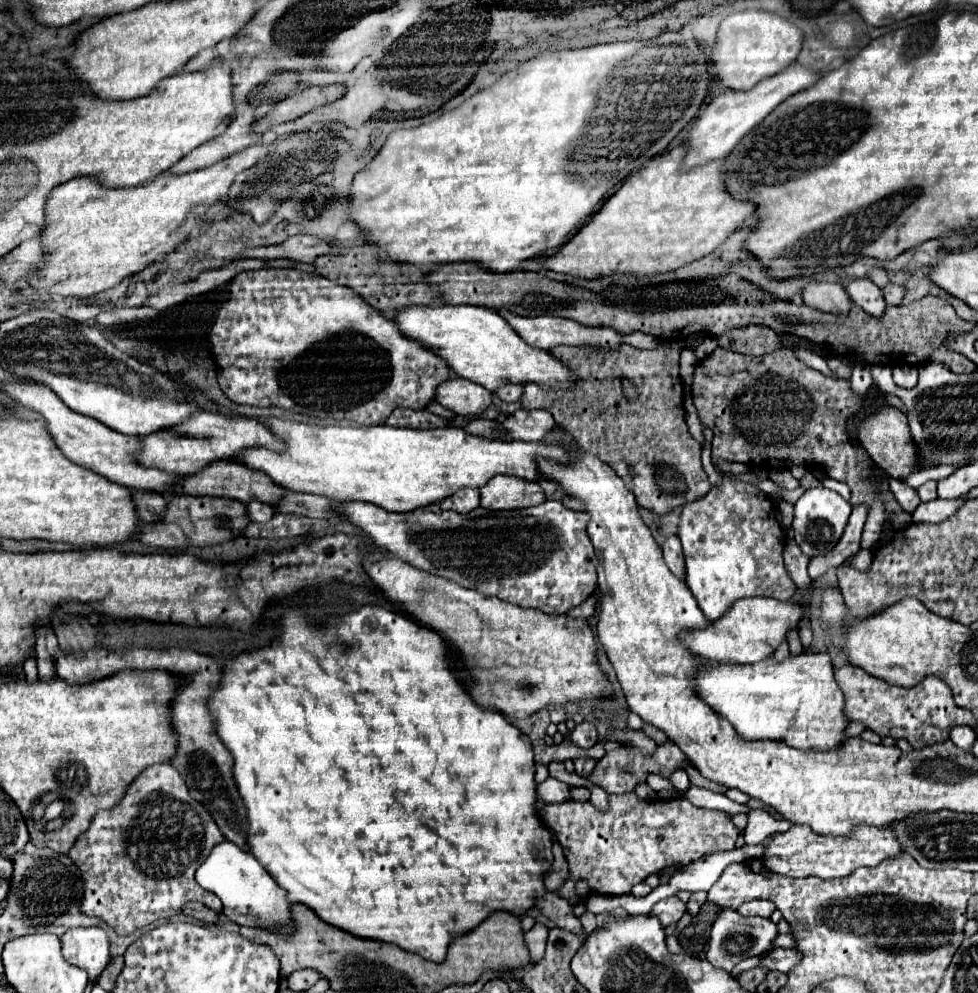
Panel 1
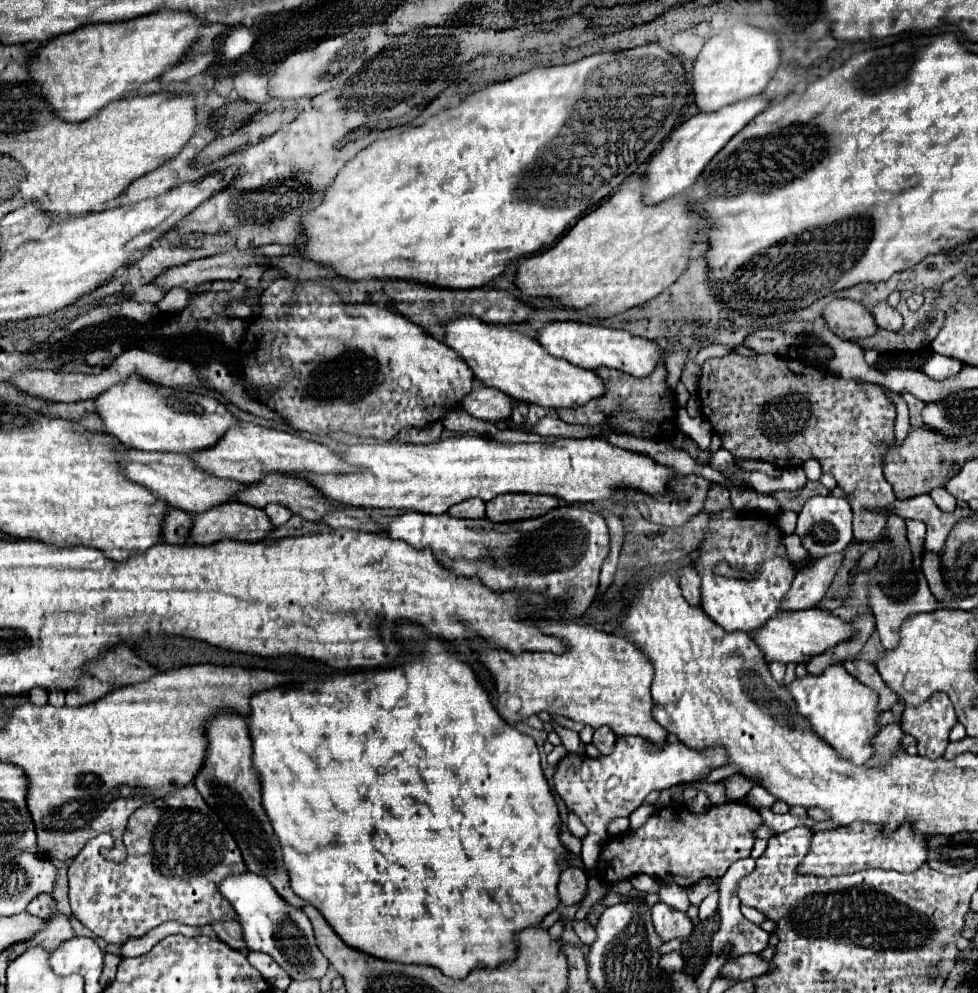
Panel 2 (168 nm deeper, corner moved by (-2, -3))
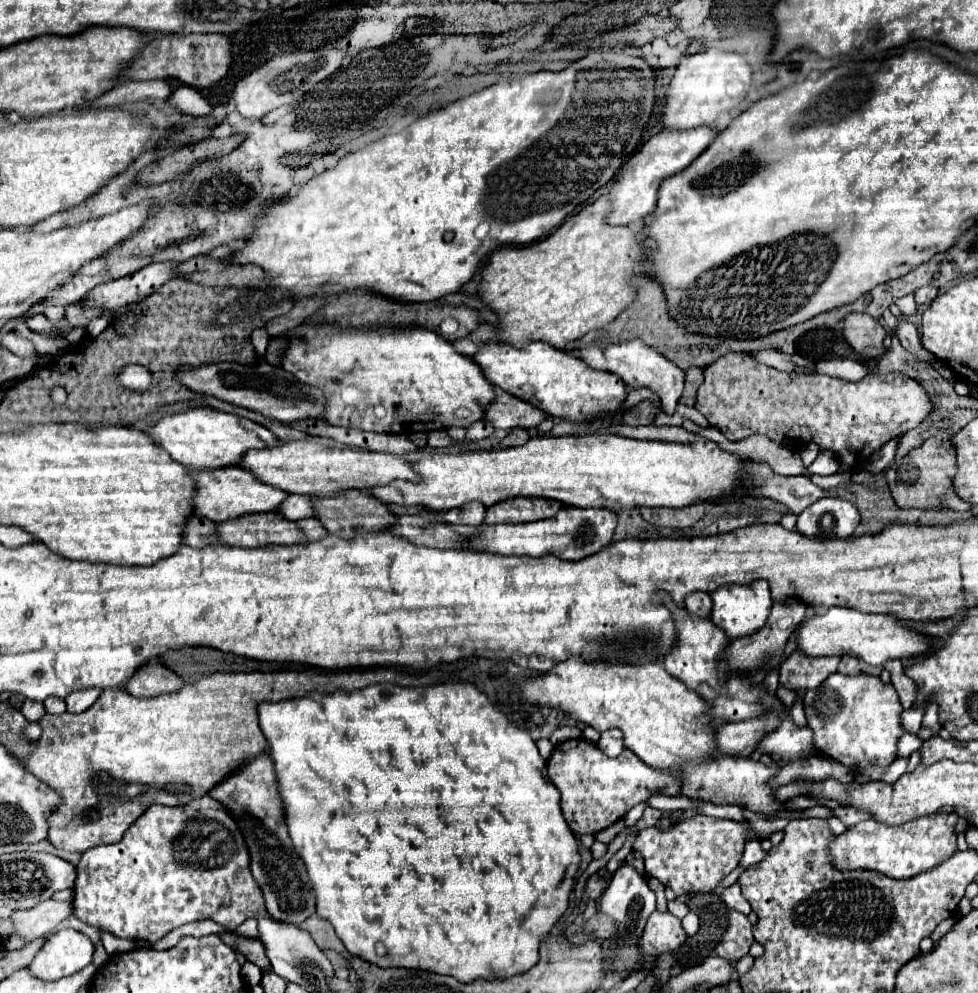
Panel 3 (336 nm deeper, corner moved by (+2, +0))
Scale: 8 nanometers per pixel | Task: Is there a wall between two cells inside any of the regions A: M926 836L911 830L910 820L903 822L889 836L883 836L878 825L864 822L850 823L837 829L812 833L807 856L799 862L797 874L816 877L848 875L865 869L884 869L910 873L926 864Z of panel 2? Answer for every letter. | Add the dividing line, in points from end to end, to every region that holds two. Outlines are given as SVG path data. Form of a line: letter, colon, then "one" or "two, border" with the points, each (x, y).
A: one

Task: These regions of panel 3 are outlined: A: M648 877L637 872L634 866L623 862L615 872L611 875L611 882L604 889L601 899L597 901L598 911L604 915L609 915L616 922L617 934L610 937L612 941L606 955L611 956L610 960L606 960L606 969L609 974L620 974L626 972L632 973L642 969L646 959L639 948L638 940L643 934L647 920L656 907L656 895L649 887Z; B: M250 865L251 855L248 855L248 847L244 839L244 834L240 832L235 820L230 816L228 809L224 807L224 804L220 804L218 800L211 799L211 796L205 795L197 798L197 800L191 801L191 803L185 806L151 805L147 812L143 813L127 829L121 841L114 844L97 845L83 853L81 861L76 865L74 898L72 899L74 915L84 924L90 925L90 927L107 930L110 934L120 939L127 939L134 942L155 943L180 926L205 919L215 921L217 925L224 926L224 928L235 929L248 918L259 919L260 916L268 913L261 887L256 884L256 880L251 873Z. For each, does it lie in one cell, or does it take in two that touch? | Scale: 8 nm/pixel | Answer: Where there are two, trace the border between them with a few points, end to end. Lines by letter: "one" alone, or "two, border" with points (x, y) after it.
A: one
B: one

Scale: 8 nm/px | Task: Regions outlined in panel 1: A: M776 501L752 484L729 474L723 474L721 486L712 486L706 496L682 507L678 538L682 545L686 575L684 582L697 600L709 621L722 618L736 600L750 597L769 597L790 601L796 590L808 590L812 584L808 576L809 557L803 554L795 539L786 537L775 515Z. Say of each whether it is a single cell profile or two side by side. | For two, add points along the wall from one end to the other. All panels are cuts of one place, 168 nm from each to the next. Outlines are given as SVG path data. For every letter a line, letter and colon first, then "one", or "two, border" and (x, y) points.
A: two, border (788, 539), (782, 553), (783, 563), (786, 572), (797, 588)

